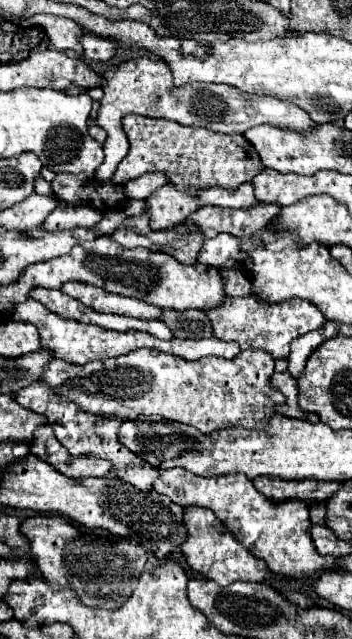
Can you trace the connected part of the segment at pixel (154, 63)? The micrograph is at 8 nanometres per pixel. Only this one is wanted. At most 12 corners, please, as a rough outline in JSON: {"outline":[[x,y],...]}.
{"outline":[[162,60],[100,70],[108,182],[129,150],[130,112],[244,134],[316,126],[302,108],[238,88],[174,86]]}

